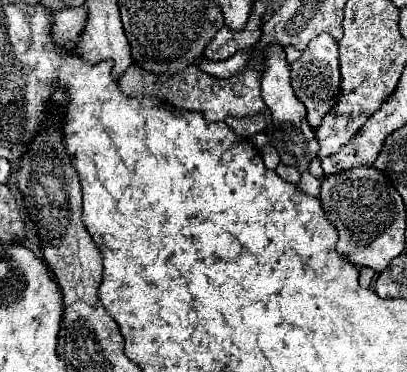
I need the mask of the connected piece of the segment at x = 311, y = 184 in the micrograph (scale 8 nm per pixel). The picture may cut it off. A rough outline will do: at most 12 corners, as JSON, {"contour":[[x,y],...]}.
{"contour":[[309,172],[301,174],[297,182],[305,194],[319,196],[321,182]]}

